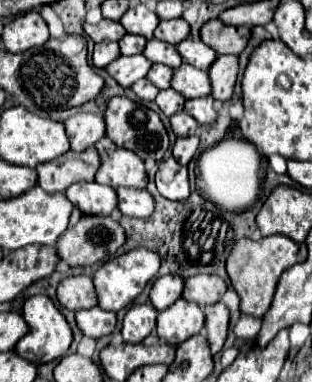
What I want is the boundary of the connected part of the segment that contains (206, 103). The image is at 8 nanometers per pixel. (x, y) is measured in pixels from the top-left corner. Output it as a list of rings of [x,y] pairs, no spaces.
[[[211,95],[197,97],[197,99],[187,99],[187,101],[185,101],[185,111],[187,111],[189,115],[193,115],[199,125],[203,125],[203,123],[213,123],[215,117],[217,117],[215,101],[213,101]]]

